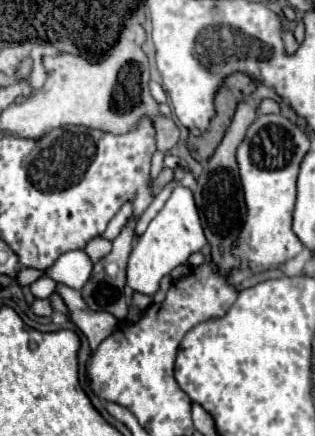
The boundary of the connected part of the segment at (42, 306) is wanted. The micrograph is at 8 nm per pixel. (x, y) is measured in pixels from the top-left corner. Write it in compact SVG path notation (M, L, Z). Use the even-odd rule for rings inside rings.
M34 299L34 303L30 305L30 311L34 315L46 315L46 317L50 317L52 315L52 305L50 305L48 299Z

